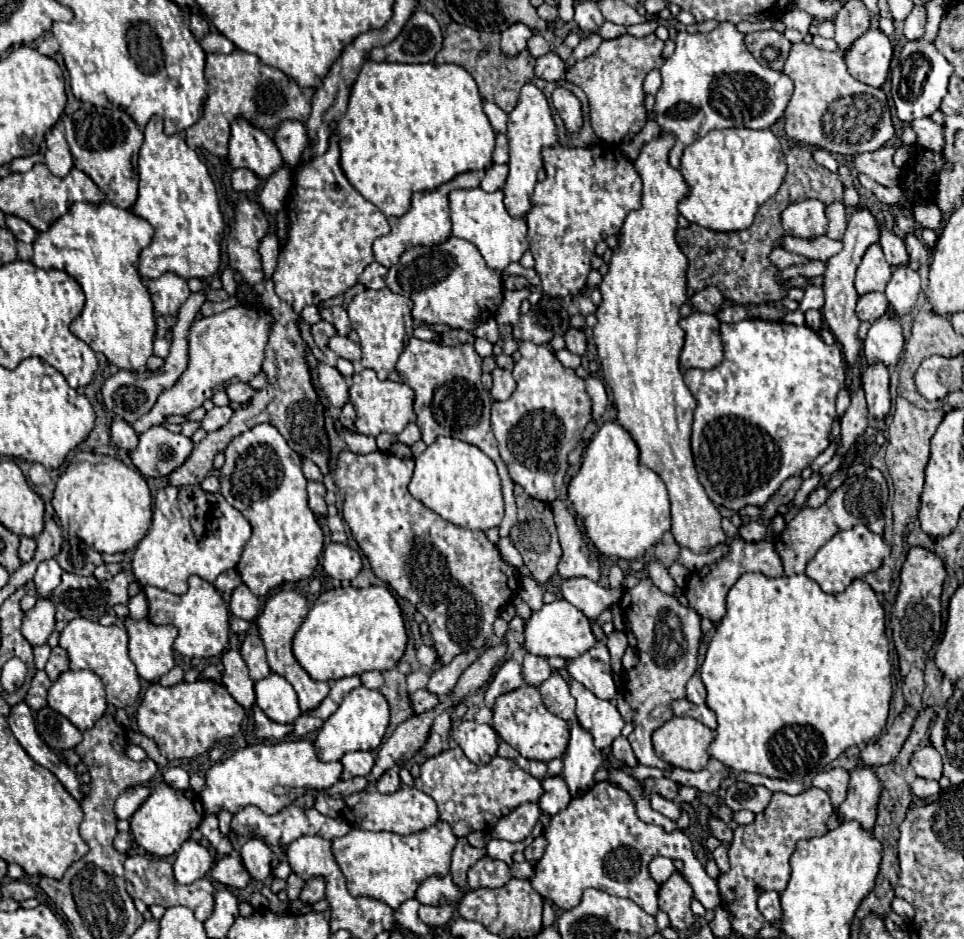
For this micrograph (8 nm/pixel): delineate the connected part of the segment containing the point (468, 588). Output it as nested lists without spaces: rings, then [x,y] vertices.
[[[342,450],[336,460],[334,482],[344,496],[342,516],[350,526],[354,540],[370,560],[372,572],[424,614],[440,662],[448,664],[462,650],[478,648],[492,636],[492,624],[498,618],[500,608],[504,608],[520,590],[522,572],[500,556],[500,550],[488,540],[484,530],[460,528],[420,504],[420,500],[408,492],[412,472],[412,458],[398,458],[388,452],[372,452],[362,456]]]

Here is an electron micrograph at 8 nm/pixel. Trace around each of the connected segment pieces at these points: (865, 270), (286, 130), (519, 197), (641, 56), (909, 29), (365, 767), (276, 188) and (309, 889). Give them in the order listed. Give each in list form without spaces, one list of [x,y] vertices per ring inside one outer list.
[[[872,244],[866,252],[866,256],[862,258],[862,264],[858,266],[858,274],[856,274],[856,292],[858,294],[868,294],[868,292],[884,292],[888,280],[890,280],[892,268],[890,264],[884,260],[882,248],[878,244]]]
[[[284,122],[274,134],[274,142],[288,166],[296,166],[304,148],[308,146],[306,128],[300,122]]]
[[[524,84],[520,88],[518,104],[508,114],[508,140],[510,140],[510,174],[504,186],[504,204],[512,216],[526,216],[530,210],[530,196],[536,186],[536,174],[542,168],[540,150],[544,146],[554,146],[558,142],[556,126],[546,96],[534,84]]]
[[[624,34],[614,40],[602,40],[600,48],[594,54],[578,60],[566,72],[566,80],[580,86],[588,96],[590,124],[600,140],[620,144],[628,132],[640,132],[646,122],[646,94],[642,90],[642,82],[650,70],[664,64],[662,48],[664,42],[656,34],[648,34],[642,38]]]
[[[914,6],[914,10],[904,22],[904,36],[908,40],[920,40],[920,36],[924,36],[924,26],[926,26],[926,10],[924,6]]]
[[[346,752],[340,762],[344,766],[344,772],[342,772],[344,780],[356,778],[356,776],[368,776],[374,766],[374,754],[372,752]]]
[[[282,166],[276,174],[272,174],[266,180],[264,190],[260,194],[260,204],[272,216],[272,220],[276,220],[278,210],[284,208],[284,202],[286,202],[286,196],[288,196],[288,188],[290,188],[290,172],[288,172],[286,166]]]
[[[316,876],[312,880],[308,880],[302,888],[302,894],[300,894],[300,900],[306,902],[306,904],[314,904],[318,900],[324,898],[324,892],[326,892],[326,884],[324,884],[324,878],[322,876]]]

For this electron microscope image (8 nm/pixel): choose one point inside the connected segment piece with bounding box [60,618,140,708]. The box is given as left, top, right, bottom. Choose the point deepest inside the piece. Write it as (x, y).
(103, 649)

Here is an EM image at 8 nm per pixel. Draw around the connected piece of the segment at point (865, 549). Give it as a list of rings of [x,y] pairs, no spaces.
[[[858,524],[850,530],[838,532],[830,542],[826,542],[816,558],[806,564],[806,576],[818,582],[818,586],[828,594],[844,592],[854,580],[864,578],[868,572],[874,572],[882,566],[882,558],[890,552],[890,546],[882,540],[882,536],[872,534],[866,526]]]

